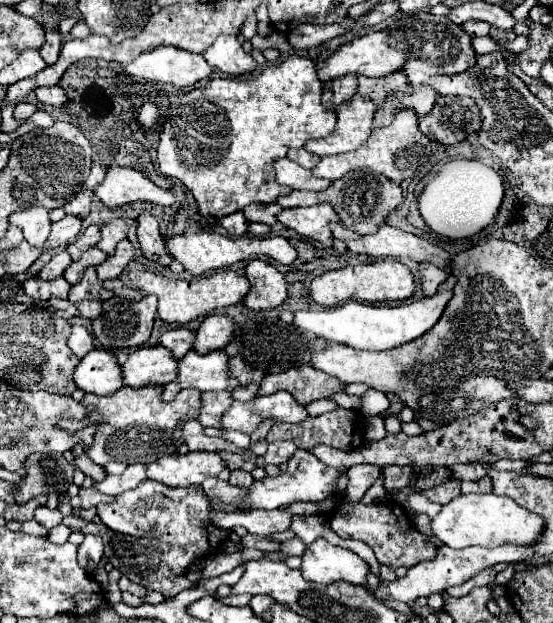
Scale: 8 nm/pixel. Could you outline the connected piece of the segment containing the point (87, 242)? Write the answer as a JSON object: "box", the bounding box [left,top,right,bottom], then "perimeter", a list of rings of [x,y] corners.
{"box":[68,226,100,262],"perimeter":[[[88,226],[86,230],[84,230],[84,234],[82,236],[78,236],[78,240],[74,240],[72,244],[68,244],[68,254],[72,256],[72,260],[76,262],[80,256],[82,256],[82,252],[86,252],[88,248],[92,248],[92,246],[96,246],[96,242],[100,240],[100,226]]]}

